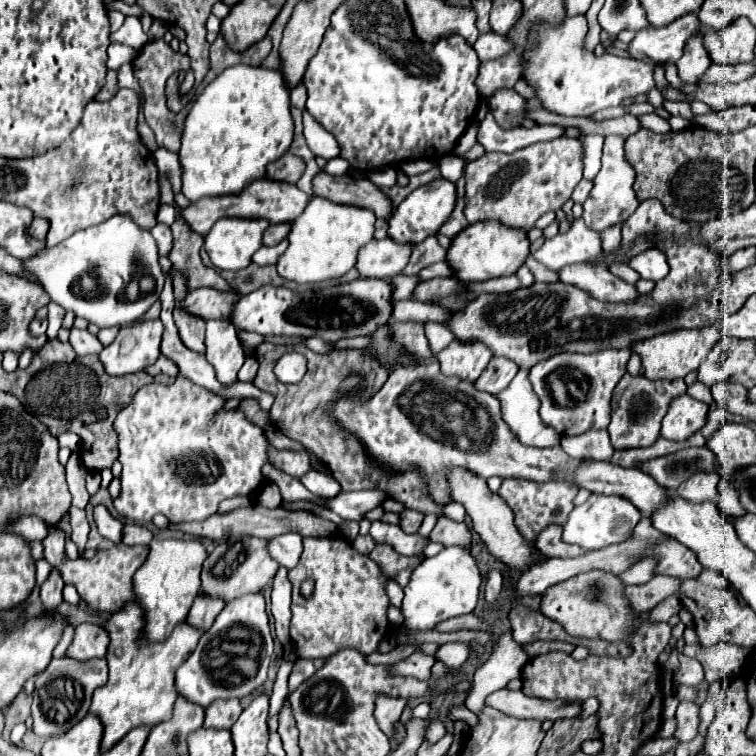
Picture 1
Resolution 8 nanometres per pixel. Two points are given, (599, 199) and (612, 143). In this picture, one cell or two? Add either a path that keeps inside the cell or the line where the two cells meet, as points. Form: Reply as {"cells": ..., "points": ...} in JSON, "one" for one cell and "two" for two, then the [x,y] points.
{"cells":"one","points":[[617,176]]}

